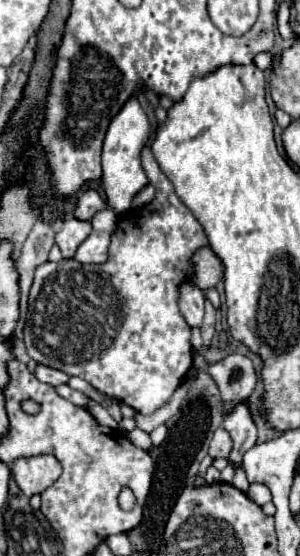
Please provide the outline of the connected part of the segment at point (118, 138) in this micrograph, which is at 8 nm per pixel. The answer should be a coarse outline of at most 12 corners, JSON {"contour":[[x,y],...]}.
{"contour":[[135,97],[103,141],[103,187],[123,215],[147,185],[149,121]]}

